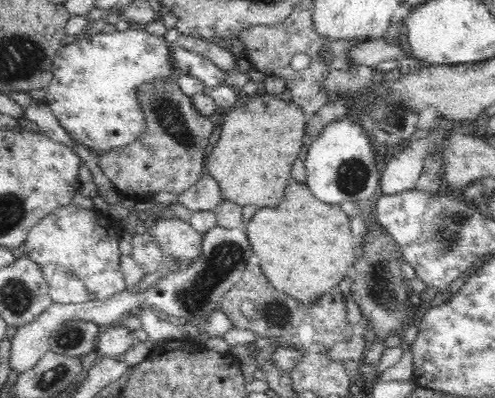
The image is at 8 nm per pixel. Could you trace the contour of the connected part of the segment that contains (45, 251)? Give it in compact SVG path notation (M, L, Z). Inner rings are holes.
M70 203L53 210L30 229L24 242L24 252L42 270L49 295L54 303L78 304L106 300L128 287L120 269L121 254L118 242L121 233L118 221L109 214L102 213L96 208L86 209Z

